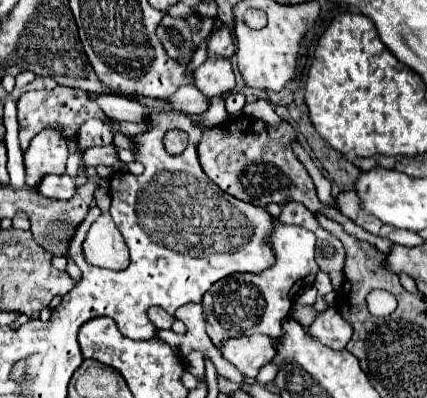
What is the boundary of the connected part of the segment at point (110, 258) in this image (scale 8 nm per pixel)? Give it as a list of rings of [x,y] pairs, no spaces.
[[[98,188],[94,193],[94,199],[101,210],[101,217],[89,229],[87,241],[83,245],[85,257],[91,265],[123,271],[129,265],[129,249],[109,215],[110,194],[107,189]]]

